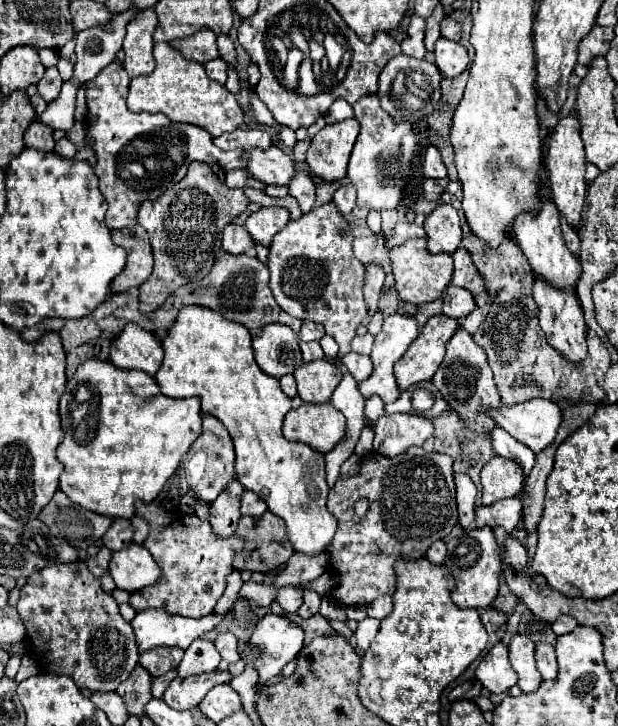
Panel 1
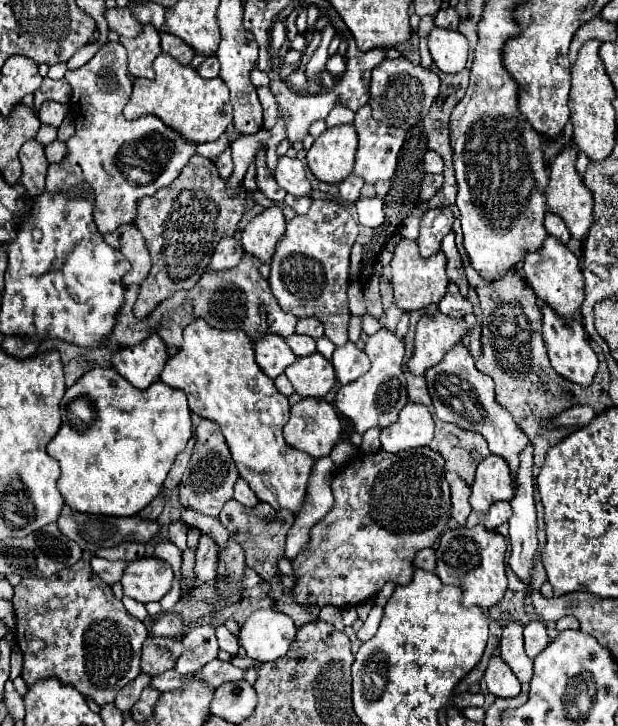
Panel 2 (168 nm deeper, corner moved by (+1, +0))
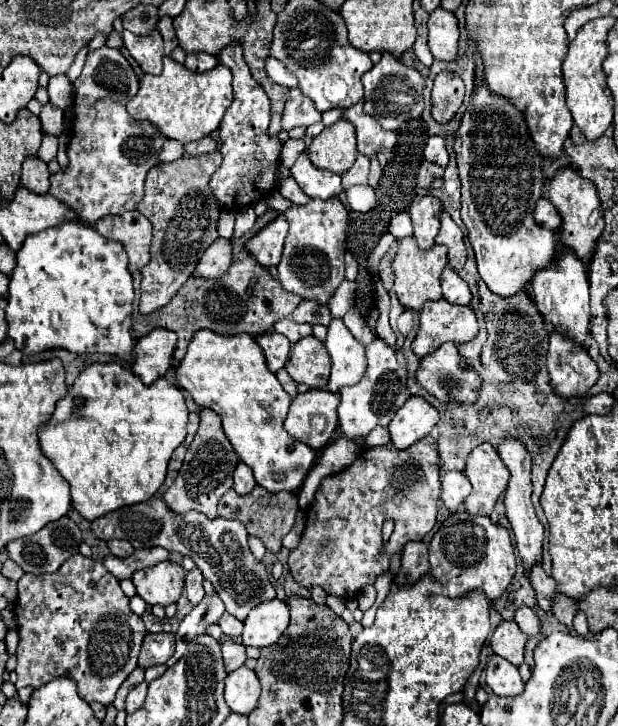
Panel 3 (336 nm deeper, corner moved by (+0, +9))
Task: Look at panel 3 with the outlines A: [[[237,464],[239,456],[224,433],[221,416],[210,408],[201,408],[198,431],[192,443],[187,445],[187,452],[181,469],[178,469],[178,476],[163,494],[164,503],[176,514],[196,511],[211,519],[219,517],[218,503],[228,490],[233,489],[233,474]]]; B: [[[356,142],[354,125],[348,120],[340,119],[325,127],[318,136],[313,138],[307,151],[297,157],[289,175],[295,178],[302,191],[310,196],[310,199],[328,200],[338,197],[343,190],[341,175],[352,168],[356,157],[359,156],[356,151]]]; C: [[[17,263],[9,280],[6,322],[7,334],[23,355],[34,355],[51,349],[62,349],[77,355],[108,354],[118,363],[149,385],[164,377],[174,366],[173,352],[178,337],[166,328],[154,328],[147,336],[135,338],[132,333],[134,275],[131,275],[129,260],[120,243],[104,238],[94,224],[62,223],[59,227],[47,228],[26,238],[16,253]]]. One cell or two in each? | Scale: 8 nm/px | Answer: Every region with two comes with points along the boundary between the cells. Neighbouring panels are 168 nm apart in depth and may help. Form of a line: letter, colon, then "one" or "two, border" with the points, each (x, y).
A: one
B: two, border (306, 152), (307, 157), (317, 167), (337, 172), (340, 175)
C: two, border (137, 339), (133, 346), (131, 368)

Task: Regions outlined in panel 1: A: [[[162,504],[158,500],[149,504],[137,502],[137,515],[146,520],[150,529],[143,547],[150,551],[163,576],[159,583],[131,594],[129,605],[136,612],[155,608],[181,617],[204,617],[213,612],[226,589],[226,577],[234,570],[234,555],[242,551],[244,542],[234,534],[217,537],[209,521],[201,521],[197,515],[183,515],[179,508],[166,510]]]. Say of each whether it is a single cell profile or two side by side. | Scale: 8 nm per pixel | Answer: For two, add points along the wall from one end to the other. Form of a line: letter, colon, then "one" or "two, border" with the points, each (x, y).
A: one

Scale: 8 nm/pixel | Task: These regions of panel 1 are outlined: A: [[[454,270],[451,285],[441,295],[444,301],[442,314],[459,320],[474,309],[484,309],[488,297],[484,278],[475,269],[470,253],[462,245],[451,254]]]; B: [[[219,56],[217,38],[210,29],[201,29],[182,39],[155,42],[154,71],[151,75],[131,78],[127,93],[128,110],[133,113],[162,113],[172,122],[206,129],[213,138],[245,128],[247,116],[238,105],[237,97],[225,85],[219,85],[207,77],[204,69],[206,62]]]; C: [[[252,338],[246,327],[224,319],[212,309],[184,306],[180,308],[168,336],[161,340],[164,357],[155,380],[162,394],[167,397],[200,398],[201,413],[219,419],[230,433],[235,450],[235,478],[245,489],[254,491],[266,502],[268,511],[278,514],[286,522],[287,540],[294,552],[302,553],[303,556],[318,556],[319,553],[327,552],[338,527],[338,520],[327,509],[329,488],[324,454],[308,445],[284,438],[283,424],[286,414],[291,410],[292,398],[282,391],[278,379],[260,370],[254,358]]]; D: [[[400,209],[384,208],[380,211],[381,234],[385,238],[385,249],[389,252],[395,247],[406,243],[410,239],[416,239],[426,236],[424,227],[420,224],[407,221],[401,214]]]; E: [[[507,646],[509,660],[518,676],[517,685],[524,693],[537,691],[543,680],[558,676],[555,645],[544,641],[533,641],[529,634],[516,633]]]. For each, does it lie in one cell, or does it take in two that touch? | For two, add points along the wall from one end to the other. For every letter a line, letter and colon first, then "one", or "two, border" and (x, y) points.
A: two, border (451, 284), (465, 288), (473, 297), (473, 301), (477, 306)
B: two, border (168, 44), (186, 58), (203, 65)
C: one
D: two, border (400, 216), (393, 227), (393, 236), (385, 240)
E: two, border (535, 643), (533, 658), (536, 668), (543, 679)

